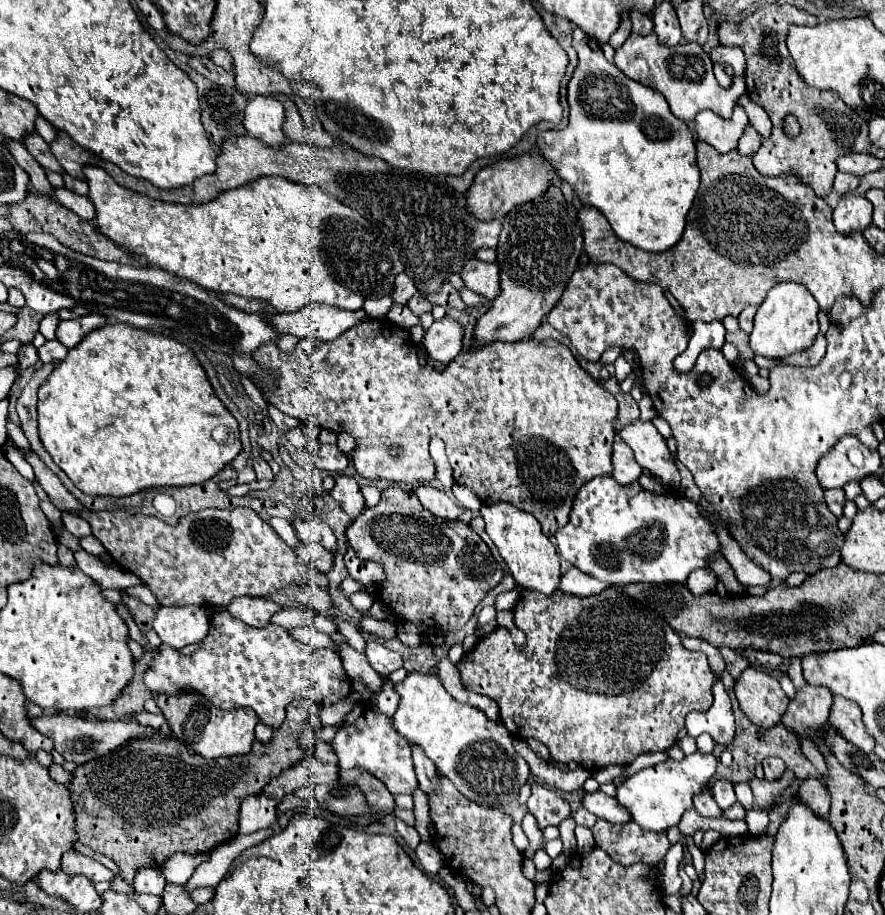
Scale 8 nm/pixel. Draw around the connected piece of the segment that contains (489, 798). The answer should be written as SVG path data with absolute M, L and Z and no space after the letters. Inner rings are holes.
M409 673L403 683L395 685L395 691L401 695L401 703L393 715L393 727L411 743L417 743L425 749L427 757L437 765L437 769L451 779L451 783L475 803L487 807L501 807L517 799L521 785L529 779L529 765L513 747L513 735L501 721L489 721L485 713L471 705L459 705L441 685L437 675L429 673Z

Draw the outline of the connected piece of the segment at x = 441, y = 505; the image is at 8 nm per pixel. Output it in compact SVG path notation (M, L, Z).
M431 485L417 487L415 495L419 497L421 505L439 519L459 519L459 515L463 513L463 507L453 503L453 499L445 491L435 489Z

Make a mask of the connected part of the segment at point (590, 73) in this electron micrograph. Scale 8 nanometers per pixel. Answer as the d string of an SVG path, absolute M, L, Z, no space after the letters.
M579 27L573 29L573 47L579 53L579 65L569 81L569 125L565 129L541 133L537 147L551 161L557 175L569 181L579 201L597 207L607 217L619 239L643 251L667 251L681 239L687 211L699 187L695 137L687 123L669 111L659 91L621 75L621 71L603 57L597 41L587 37Z

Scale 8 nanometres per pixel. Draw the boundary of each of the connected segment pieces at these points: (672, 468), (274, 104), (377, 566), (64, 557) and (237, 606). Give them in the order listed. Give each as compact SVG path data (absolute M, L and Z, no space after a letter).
M637 419L621 427L619 435L633 449L641 467L645 467L653 477L659 477L663 483L679 487L679 469L671 459L671 451L667 449L665 439L659 435L651 421Z
M257 95L247 103L243 125L249 135L261 139L271 147L281 147L287 143L283 133L285 123L285 109L283 103L273 97Z
M350 546L345 553L345 561L347 561L350 577L361 581L363 585L381 585L385 581L385 573L383 573L381 563L361 561Z
M58 543L57 546L57 555L60 564L65 565L66 567L76 565L73 552L61 543Z
M237 597L227 605L227 611L251 627L265 627L269 619L281 609L273 599L259 597Z

